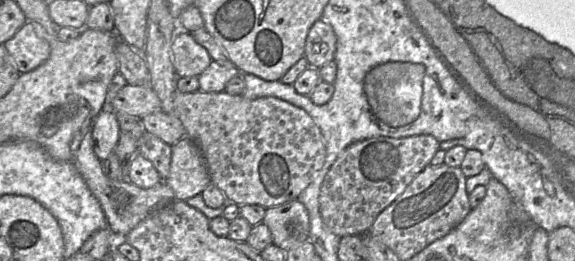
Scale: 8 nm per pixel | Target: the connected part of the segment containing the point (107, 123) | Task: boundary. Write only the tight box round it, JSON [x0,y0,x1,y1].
[92,108,120,161]

